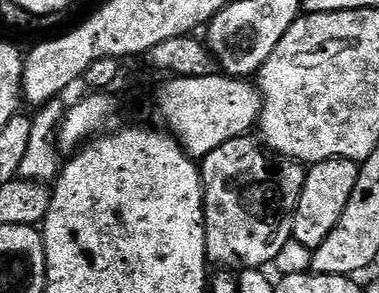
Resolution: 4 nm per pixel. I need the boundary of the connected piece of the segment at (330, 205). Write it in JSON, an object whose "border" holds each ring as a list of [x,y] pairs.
{"border":[[[335,157],[315,162],[307,170],[305,183],[296,204],[296,214],[292,224],[292,241],[300,244],[305,251],[319,247],[338,227],[338,219],[342,219],[342,211],[346,211],[346,203],[350,203],[350,195],[354,195],[354,183],[358,183],[360,165],[345,157]]]}

